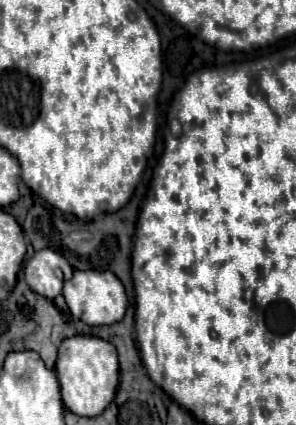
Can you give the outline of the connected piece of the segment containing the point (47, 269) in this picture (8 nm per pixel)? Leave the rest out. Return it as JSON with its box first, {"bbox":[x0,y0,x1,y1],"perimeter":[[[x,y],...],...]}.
{"bbox":[24,248,72,300],"perimeter":[[[42,248],[26,262],[24,274],[34,292],[52,300],[62,292],[62,284],[72,278],[72,266],[52,248]]]}

